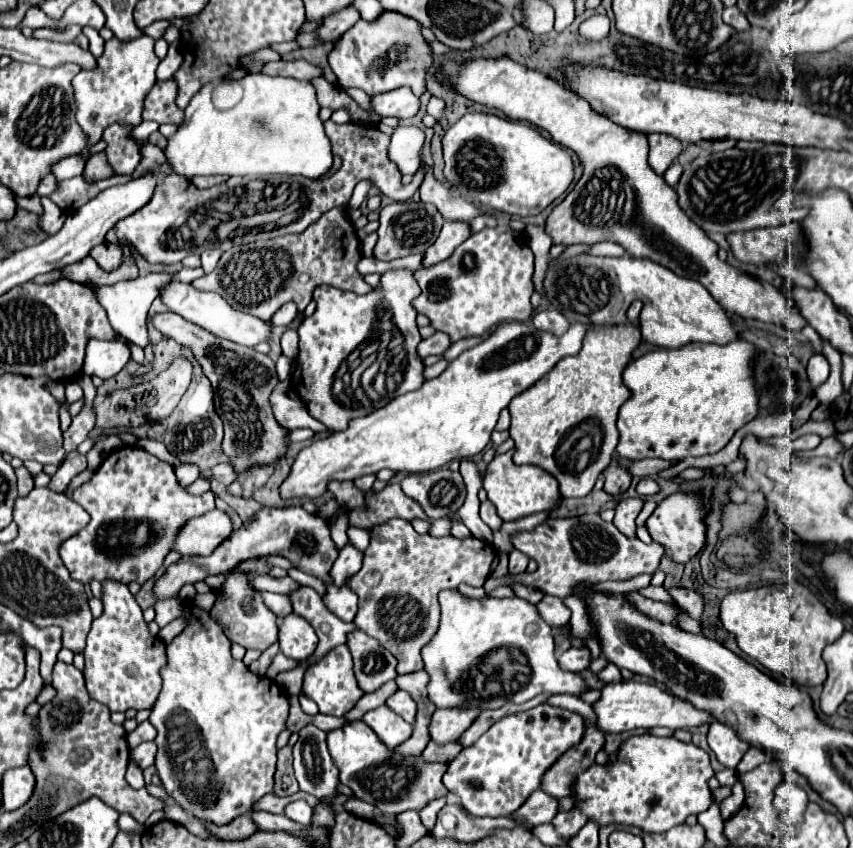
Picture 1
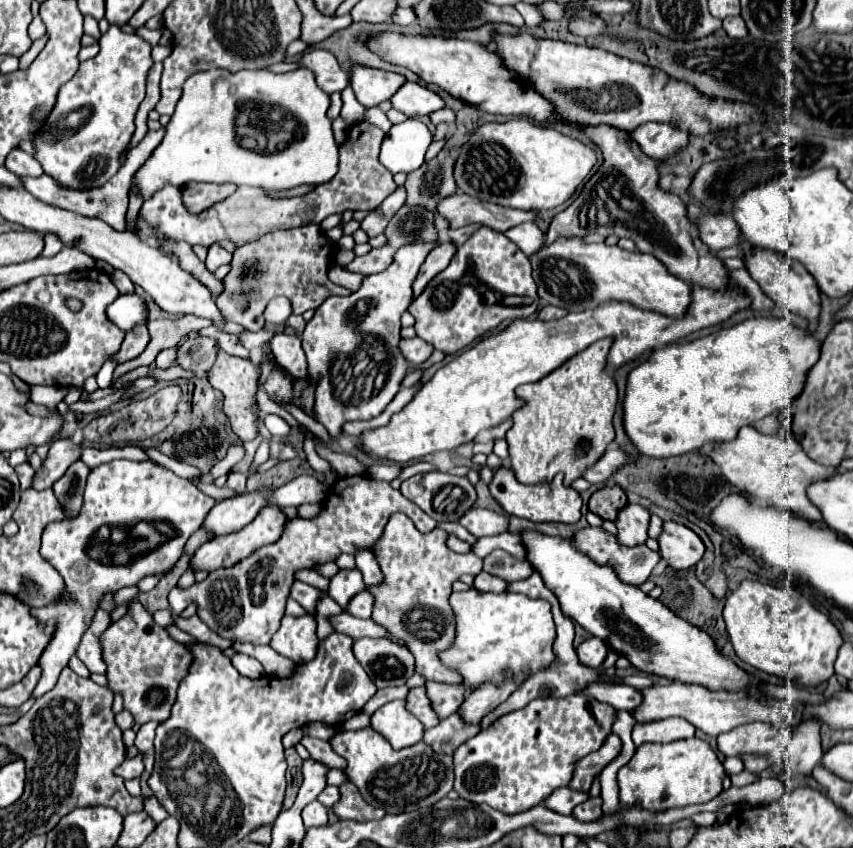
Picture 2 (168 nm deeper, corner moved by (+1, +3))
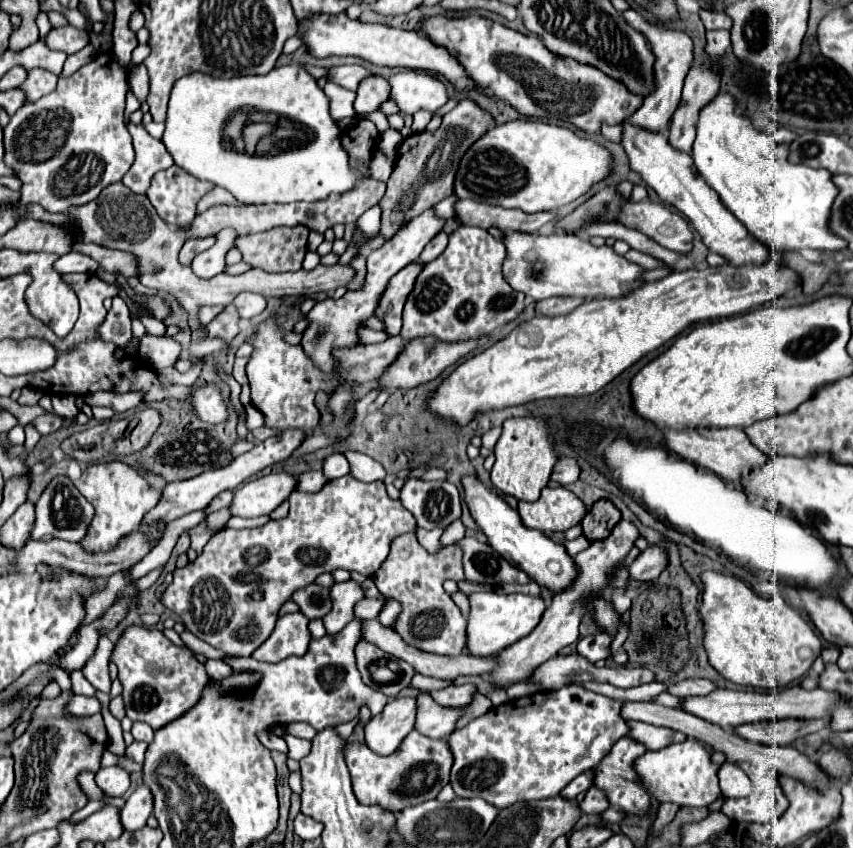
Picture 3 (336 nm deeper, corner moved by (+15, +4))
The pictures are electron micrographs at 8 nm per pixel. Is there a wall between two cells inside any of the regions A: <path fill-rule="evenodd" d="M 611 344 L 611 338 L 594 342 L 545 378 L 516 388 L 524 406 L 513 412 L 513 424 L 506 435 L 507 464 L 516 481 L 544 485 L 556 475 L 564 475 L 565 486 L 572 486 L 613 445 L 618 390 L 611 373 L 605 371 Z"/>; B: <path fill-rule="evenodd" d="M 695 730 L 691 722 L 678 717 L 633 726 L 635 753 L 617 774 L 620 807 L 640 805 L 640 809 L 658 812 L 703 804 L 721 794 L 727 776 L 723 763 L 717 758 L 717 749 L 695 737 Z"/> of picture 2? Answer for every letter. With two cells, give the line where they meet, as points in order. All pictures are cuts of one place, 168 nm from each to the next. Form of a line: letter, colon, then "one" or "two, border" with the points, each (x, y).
A: one
B: two, border (694, 737), (676, 739), (666, 743), (647, 742), (636, 747)

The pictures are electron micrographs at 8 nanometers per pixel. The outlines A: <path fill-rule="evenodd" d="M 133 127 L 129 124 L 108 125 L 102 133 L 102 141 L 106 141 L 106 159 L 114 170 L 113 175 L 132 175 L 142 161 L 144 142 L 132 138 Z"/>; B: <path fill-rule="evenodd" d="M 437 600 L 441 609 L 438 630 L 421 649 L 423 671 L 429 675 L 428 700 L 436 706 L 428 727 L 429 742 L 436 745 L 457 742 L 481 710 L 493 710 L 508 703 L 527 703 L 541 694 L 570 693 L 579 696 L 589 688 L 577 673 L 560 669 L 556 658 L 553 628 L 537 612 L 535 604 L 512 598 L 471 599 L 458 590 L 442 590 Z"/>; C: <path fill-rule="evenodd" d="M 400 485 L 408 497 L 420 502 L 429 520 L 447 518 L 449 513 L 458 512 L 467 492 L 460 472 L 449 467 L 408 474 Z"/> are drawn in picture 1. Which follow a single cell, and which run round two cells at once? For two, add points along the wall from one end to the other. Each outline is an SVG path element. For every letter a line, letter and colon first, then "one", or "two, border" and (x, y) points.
A: one
B: two, border (436, 708), (457, 707), (477, 708), (480, 710)
C: one

